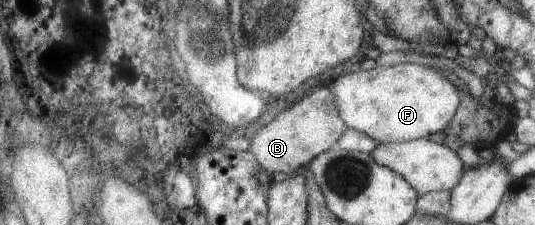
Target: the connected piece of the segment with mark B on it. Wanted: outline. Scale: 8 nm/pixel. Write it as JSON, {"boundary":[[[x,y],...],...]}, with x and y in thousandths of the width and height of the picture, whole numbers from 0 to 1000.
{"boundary":[[[619,382],[593,387],[585,413],[566,427],[550,471],[540,471],[503,551],[495,551],[469,618],[464,671],[503,769],[521,760],[540,791],[600,680],[622,662],[649,569]]]}

